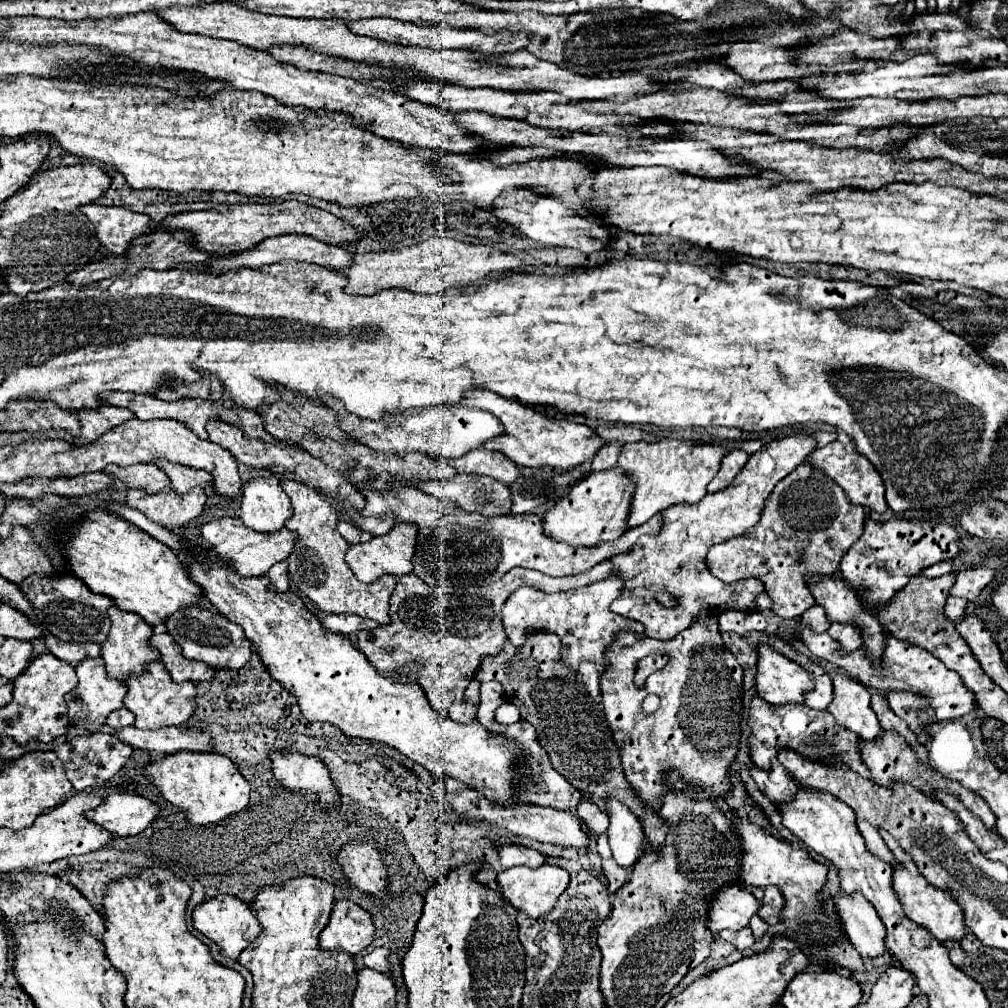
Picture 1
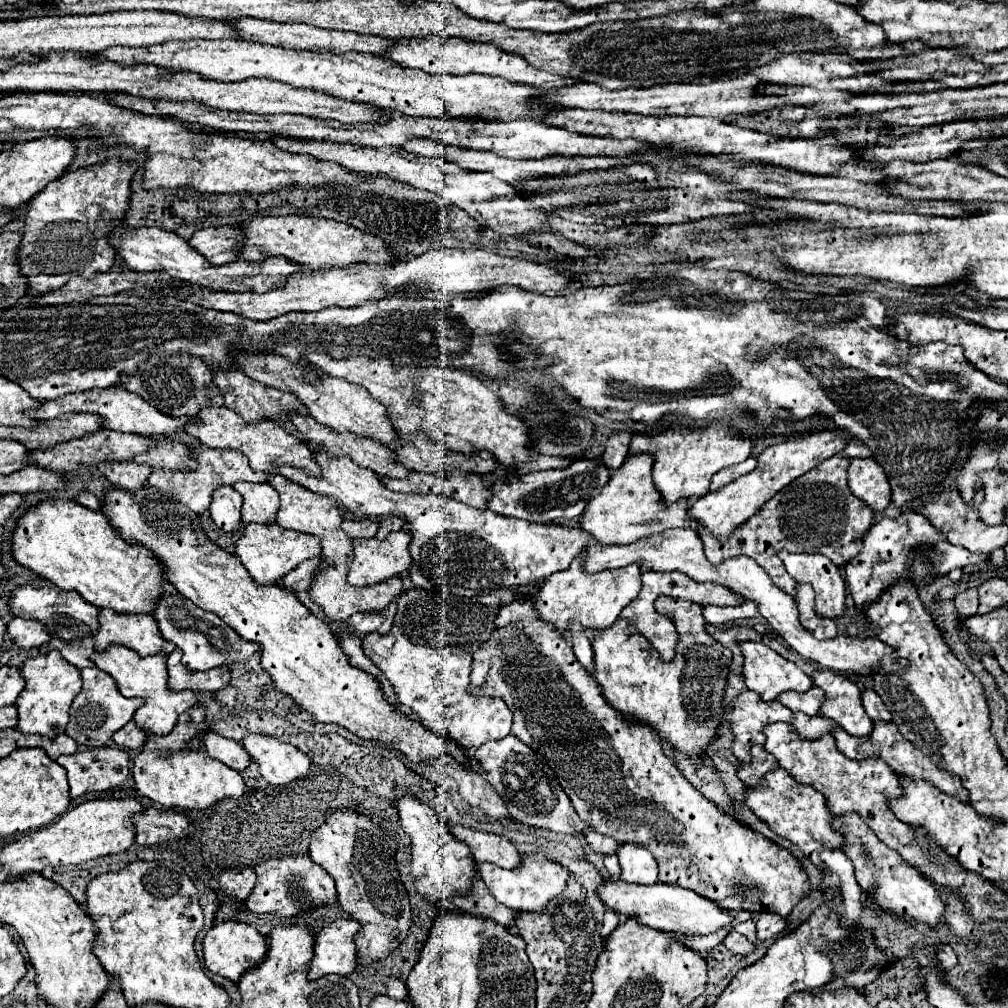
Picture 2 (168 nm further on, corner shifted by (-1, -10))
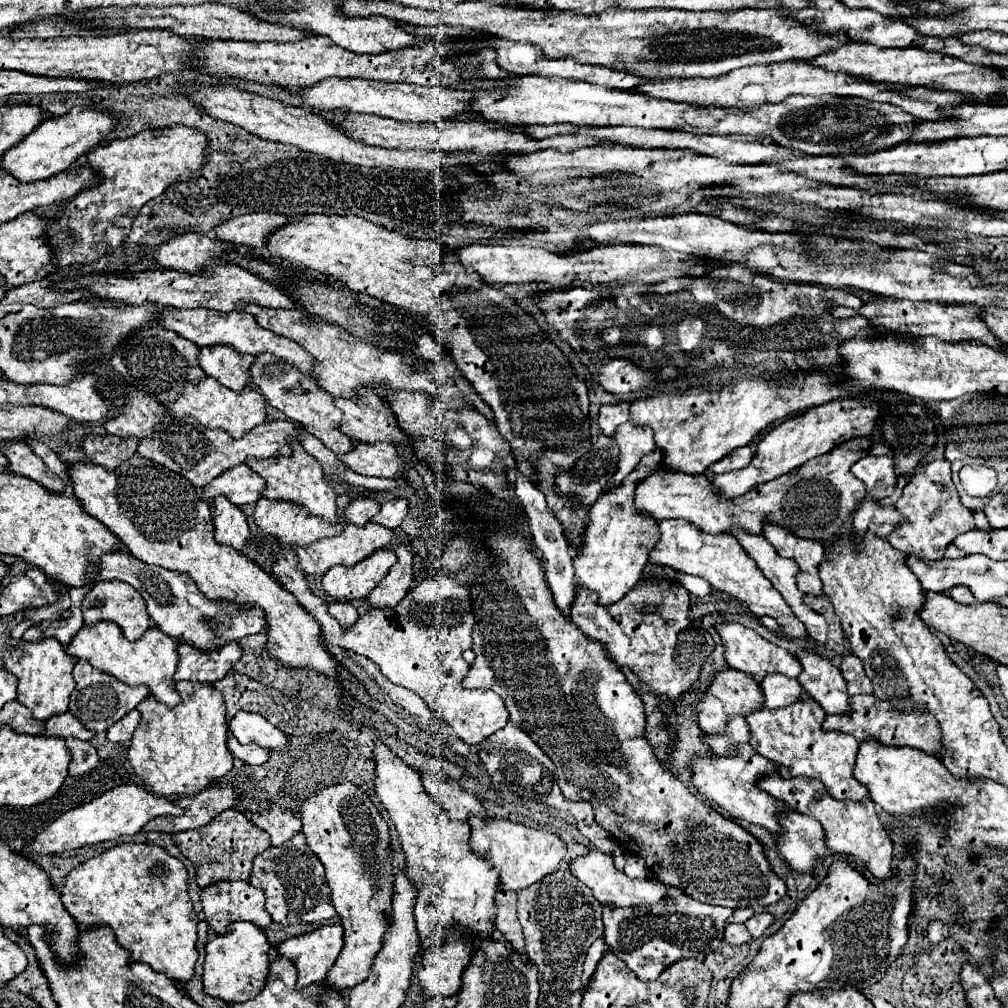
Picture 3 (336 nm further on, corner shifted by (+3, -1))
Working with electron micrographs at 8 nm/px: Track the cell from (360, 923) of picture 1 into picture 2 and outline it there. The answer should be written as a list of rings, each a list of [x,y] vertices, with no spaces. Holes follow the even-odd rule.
[[[336,919],[332,925],[314,933],[314,957],[310,961],[308,981],[326,975],[350,975],[356,969],[354,935],[360,925],[352,919]]]

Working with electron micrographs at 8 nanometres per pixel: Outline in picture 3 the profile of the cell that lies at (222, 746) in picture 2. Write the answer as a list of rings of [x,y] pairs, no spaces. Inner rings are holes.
[[[228,736],[228,742],[226,744],[228,744],[228,752],[234,758],[242,760],[244,764],[264,764],[268,760],[268,756],[270,756],[270,752],[266,748],[260,748],[256,744],[242,746],[234,736]]]

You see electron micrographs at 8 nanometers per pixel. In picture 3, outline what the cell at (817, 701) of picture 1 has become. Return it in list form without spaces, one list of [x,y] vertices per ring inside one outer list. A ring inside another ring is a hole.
[[[772,674],[772,676],[766,676],[760,686],[764,688],[764,696],[766,696],[764,708],[770,708],[770,710],[784,708],[794,700],[802,698],[802,686],[794,678]]]

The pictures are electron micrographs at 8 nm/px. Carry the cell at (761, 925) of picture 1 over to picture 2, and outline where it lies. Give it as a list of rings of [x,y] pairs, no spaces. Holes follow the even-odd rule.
[[[750,919],[750,921],[744,921],[744,923],[738,923],[734,929],[736,929],[738,933],[742,933],[744,937],[748,937],[748,941],[756,943],[756,927],[754,927],[754,921],[752,921],[752,919]]]

